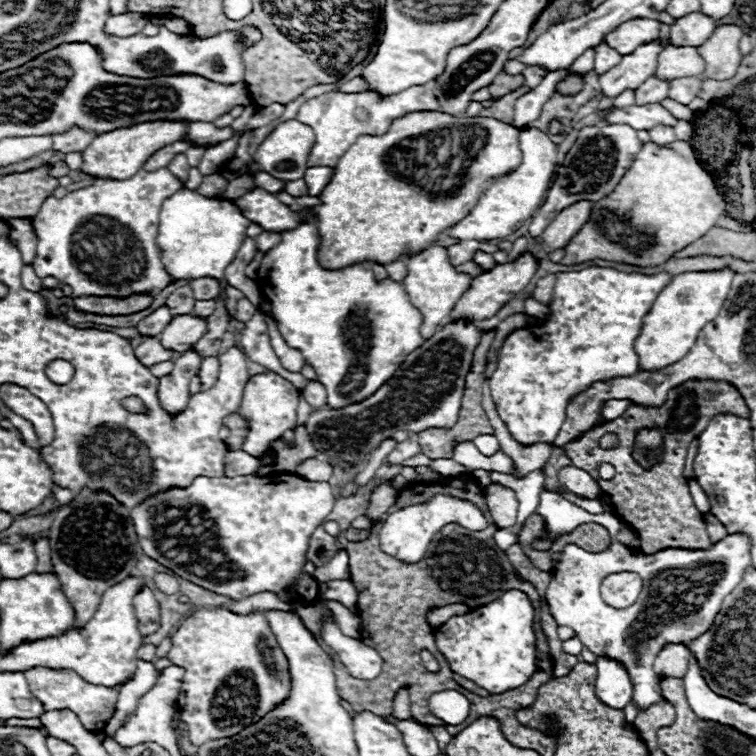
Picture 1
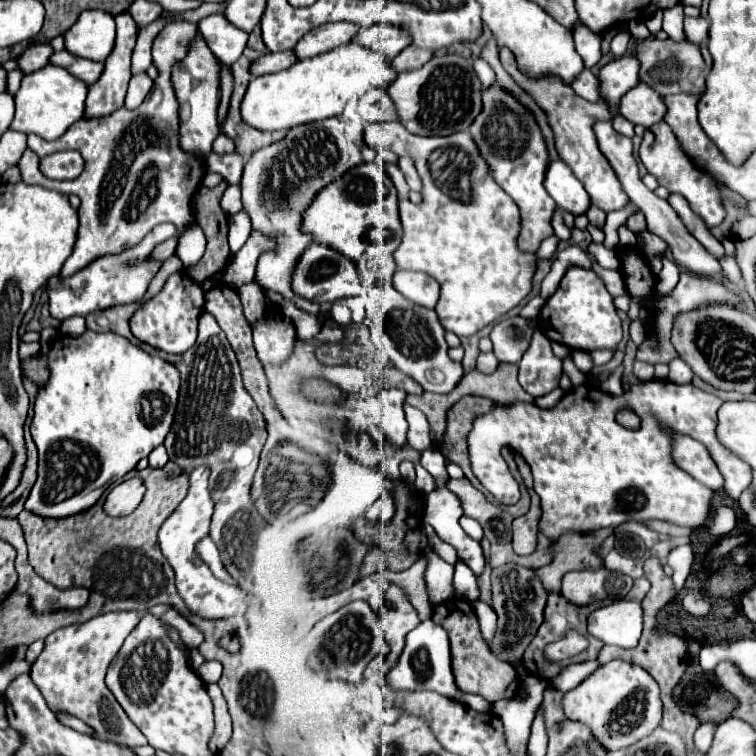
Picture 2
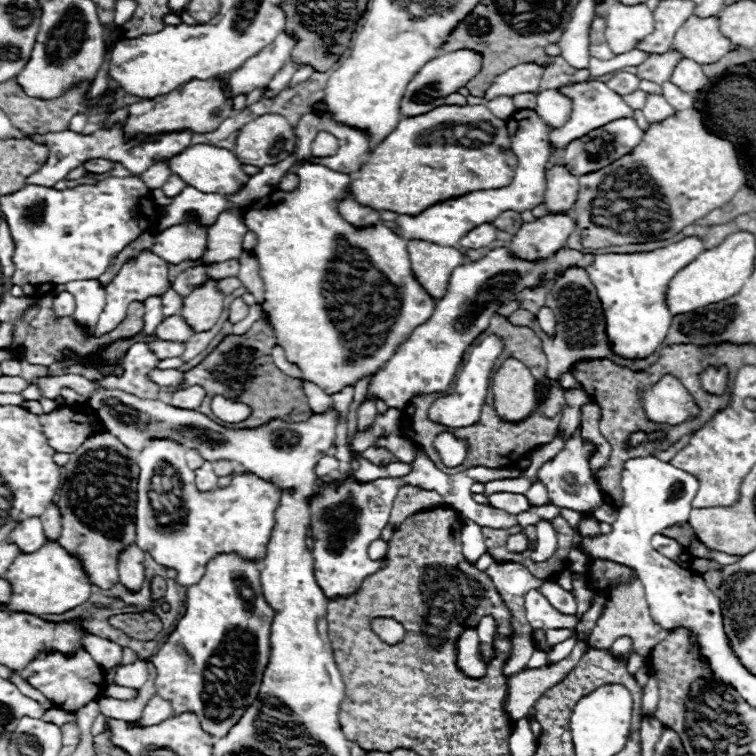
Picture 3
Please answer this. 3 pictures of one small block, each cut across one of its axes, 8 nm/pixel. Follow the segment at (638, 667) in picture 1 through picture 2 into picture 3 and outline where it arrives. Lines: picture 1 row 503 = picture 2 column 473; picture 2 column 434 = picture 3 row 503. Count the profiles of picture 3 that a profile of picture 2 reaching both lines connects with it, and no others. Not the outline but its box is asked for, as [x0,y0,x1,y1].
[486,492,532,514]

